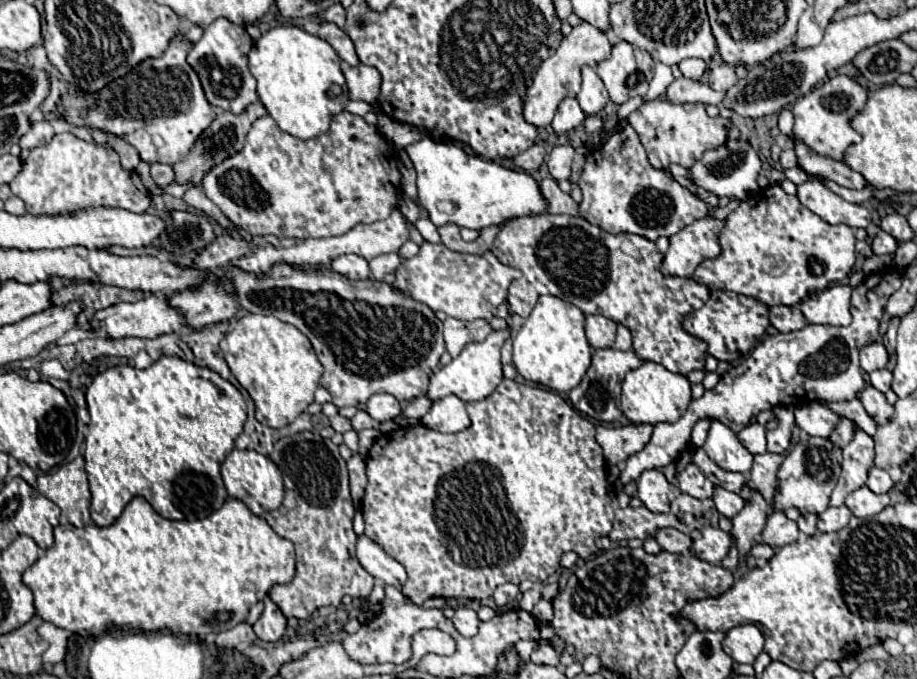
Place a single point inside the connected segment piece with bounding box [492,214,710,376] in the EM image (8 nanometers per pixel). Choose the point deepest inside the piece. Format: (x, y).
(568, 257)

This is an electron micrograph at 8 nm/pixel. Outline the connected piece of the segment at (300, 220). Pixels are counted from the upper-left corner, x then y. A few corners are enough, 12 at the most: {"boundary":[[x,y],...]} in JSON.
{"boundary":[[344,110],[298,140],[266,114],[206,172],[252,236],[326,238],[388,218],[400,172]]}

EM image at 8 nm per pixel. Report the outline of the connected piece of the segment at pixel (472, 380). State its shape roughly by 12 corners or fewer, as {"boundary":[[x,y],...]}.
{"boundary":[[514,326],[468,344],[434,370],[428,396],[484,400],[502,382]]}

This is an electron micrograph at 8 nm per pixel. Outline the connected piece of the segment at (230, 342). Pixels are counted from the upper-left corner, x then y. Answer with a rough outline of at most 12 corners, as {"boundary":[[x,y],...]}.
{"boundary":[[246,314],[220,348],[260,424],[314,402],[324,368],[276,316]]}

